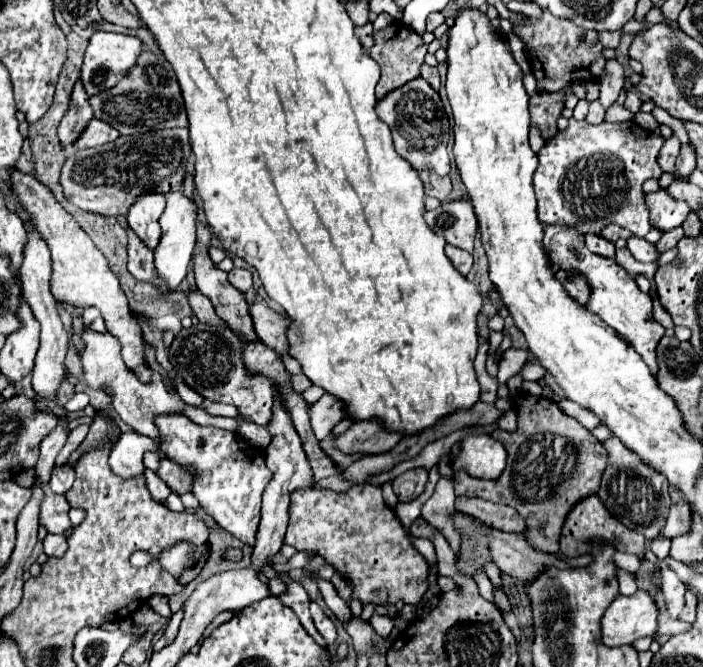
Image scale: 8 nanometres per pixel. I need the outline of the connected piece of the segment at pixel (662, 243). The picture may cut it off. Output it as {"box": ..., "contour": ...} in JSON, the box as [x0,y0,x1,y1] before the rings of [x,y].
{"box":[656,227,684,255],"contour":[[[682,227],[675,228],[670,232],[664,233],[660,240],[656,243],[656,248],[660,255],[676,246],[678,241],[684,236],[684,231]]]}

